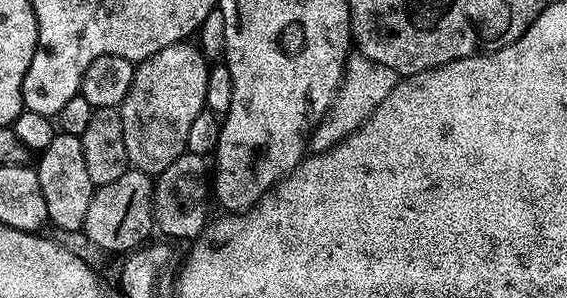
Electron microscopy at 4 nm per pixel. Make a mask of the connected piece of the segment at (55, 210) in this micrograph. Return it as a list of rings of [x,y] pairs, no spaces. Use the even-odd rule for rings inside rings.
[[[56,133],[39,158],[40,163],[35,163],[34,169],[38,184],[42,184],[42,197],[46,199],[48,222],[60,230],[83,231],[94,187],[86,169],[86,156],[82,156],[80,136]]]

